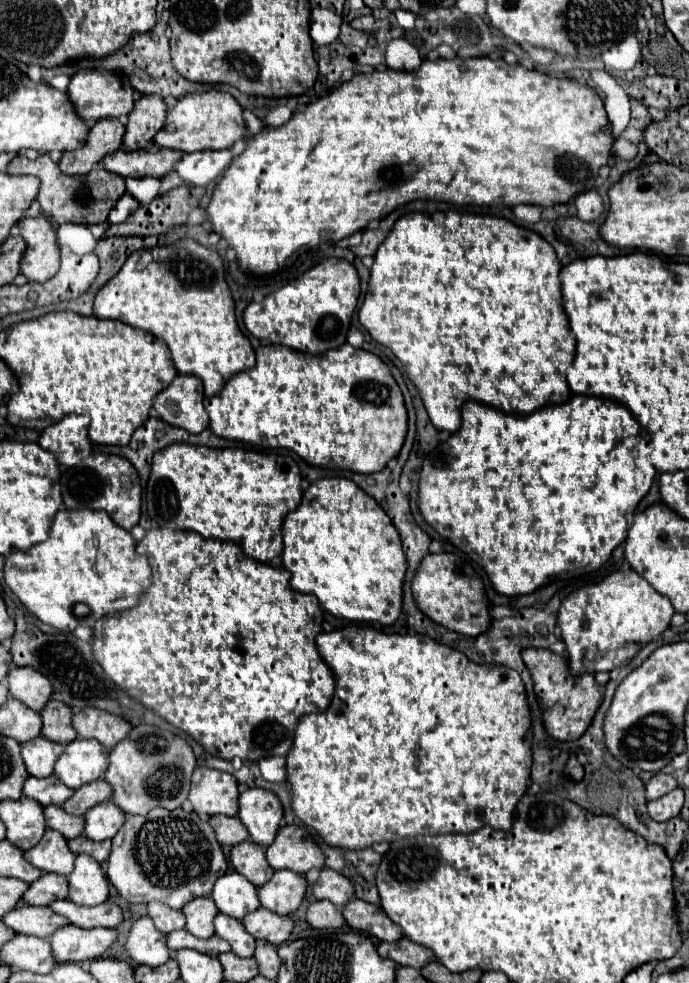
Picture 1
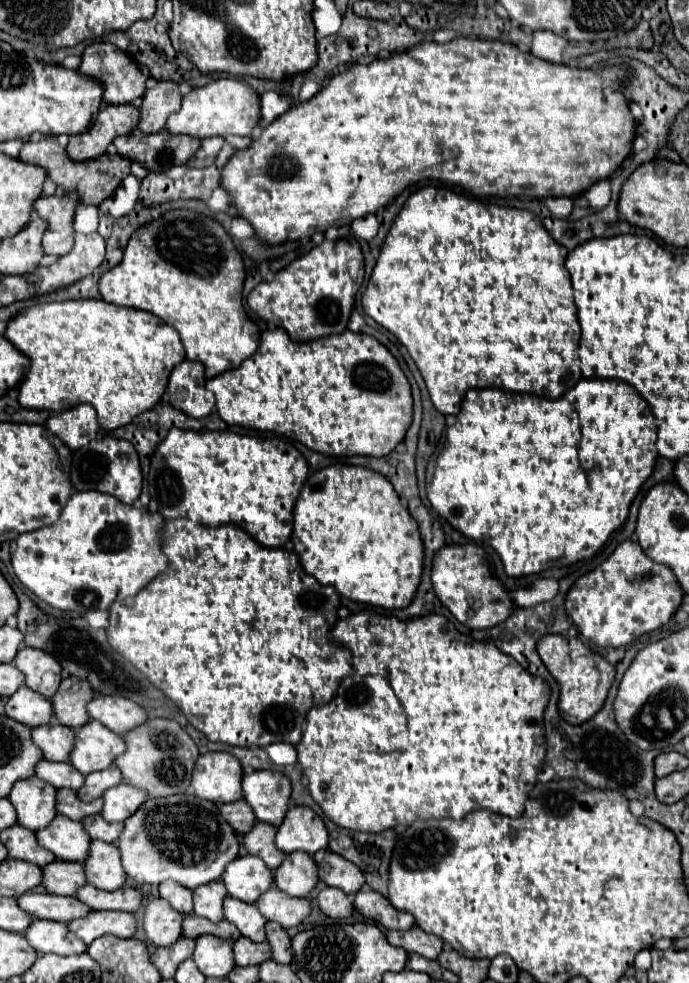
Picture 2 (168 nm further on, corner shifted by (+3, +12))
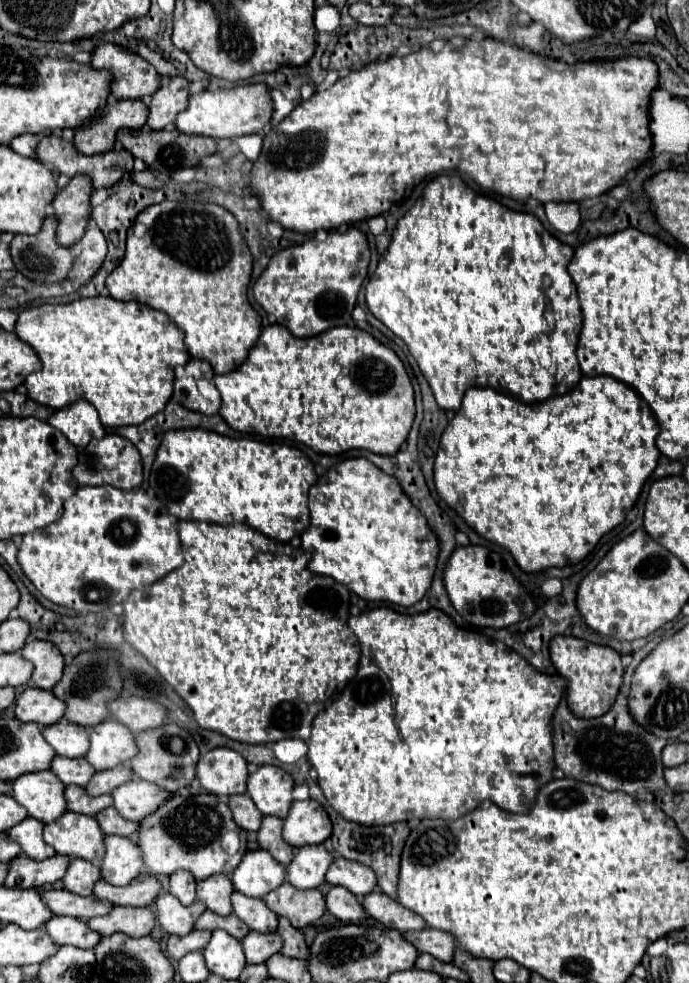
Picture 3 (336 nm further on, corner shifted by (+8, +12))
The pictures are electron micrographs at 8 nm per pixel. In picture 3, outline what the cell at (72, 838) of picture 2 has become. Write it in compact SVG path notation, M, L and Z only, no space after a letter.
M65 812L59 820L43 830L43 840L55 848L57 854L69 858L83 858L99 864L105 852L103 832L93 816Z

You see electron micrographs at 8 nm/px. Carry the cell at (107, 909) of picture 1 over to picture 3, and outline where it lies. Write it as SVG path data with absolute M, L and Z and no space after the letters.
M149 872L139 874L131 884L117 888L107 884L105 880L99 880L93 888L93 894L101 900L107 900L115 906L149 906L161 890L161 884L155 876L149 876Z

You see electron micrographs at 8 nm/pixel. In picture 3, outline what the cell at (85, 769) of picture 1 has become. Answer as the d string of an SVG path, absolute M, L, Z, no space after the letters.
M103 720L89 732L89 750L83 756L95 770L107 770L125 764L137 754L135 736L117 720Z

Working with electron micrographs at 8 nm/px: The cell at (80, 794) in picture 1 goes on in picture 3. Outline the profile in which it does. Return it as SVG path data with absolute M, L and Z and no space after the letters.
M125 764L125 766L115 766L115 768L109 768L109 770L101 770L101 772L95 772L93 778L89 780L89 784L85 786L85 792L89 796L101 796L101 794L111 794L113 788L129 782L133 778L131 774L131 768Z

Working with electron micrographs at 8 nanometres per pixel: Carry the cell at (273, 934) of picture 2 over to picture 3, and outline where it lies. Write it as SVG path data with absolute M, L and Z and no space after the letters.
M279 918L277 934L283 936L281 954L285 954L289 958L299 958L299 960L307 958L307 944L303 940L303 934L297 928L293 928L287 918Z

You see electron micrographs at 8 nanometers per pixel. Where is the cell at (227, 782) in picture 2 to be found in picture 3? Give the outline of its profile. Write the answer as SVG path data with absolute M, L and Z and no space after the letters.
M213 748L197 762L197 780L201 788L217 798L245 794L247 762L241 754L229 748Z

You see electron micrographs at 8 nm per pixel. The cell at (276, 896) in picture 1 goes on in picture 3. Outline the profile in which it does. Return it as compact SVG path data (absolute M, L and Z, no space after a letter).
M323 846L297 848L291 864L287 866L285 880L299 890L317 888L325 882L325 872L331 862L333 856Z

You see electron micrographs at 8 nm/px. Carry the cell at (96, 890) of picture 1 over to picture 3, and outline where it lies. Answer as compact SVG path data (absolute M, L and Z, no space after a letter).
M105 836L105 856L99 870L101 880L113 886L127 886L143 870L139 846L129 838Z

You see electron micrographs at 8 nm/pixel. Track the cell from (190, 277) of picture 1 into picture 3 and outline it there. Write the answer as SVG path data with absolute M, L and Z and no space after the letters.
M159 202L159 204L153 204L153 206L145 208L145 212L141 212L137 216L137 220L133 222L133 226L129 228L125 256L123 256L121 264L107 276L107 290L109 290L111 298L123 300L123 302L141 300L143 304L147 304L147 306L151 306L155 310L165 312L185 332L185 346L187 346L189 354L193 358L205 358L205 360L209 360L215 374L227 374L227 372L231 372L231 370L235 370L235 368L241 366L241 362L245 360L245 356L249 354L249 350L253 348L253 344L257 342L259 332L261 332L261 320L259 320L257 312L247 302L247 284L251 280L251 268L253 268L251 252L249 252L245 240L241 238L239 224L237 224L237 220L233 218L231 212L227 212L225 208L221 208L217 204L203 204L203 202Z

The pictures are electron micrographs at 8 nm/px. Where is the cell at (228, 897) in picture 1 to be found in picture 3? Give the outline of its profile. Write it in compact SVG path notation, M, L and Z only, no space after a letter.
M265 850L247 852L231 874L233 888L251 898L263 898L267 892L281 886L283 880L285 866L275 862Z

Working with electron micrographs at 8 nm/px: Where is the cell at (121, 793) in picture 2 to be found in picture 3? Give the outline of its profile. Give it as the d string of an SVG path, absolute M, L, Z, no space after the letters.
M129 780L123 786L111 792L113 808L125 820L141 820L141 816L151 814L157 806L167 800L169 792L145 782L145 780Z

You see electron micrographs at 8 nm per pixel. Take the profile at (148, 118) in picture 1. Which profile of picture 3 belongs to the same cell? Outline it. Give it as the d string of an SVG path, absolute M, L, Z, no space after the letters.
M173 76L169 84L161 86L151 96L147 128L163 130L169 124L173 124L177 112L187 108L187 98L189 98L189 82L181 76Z

